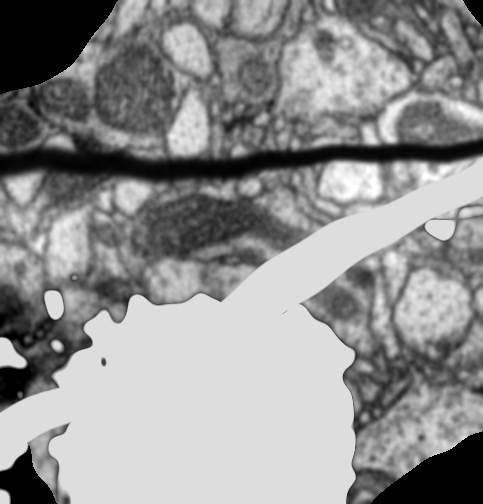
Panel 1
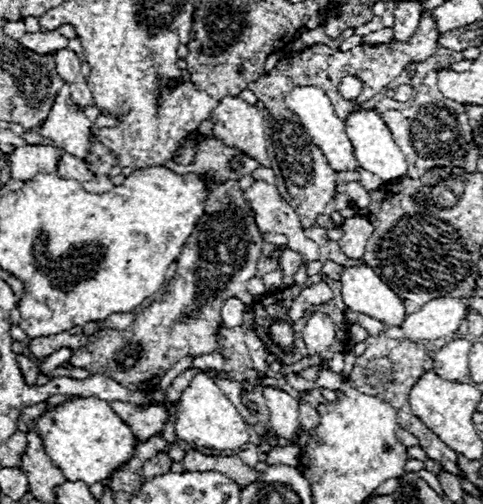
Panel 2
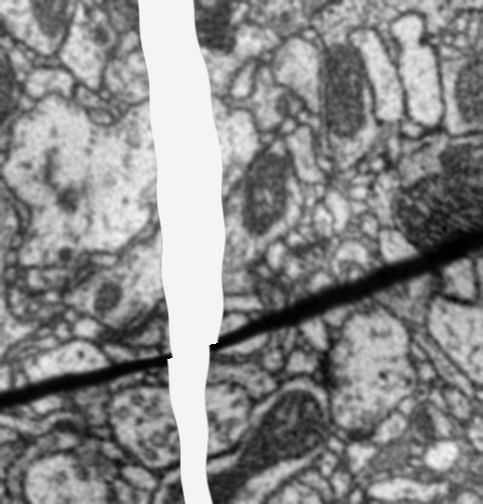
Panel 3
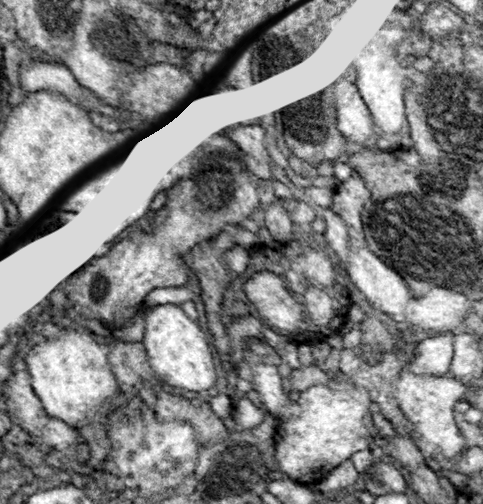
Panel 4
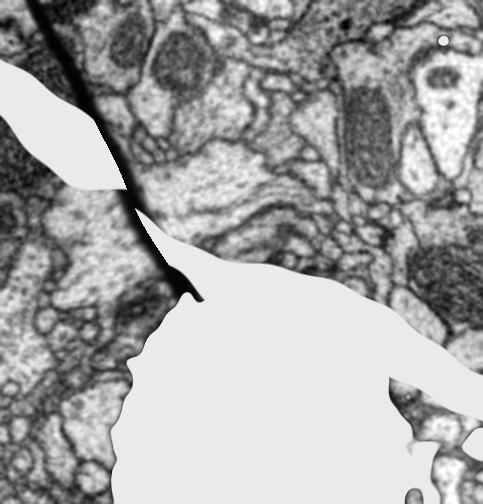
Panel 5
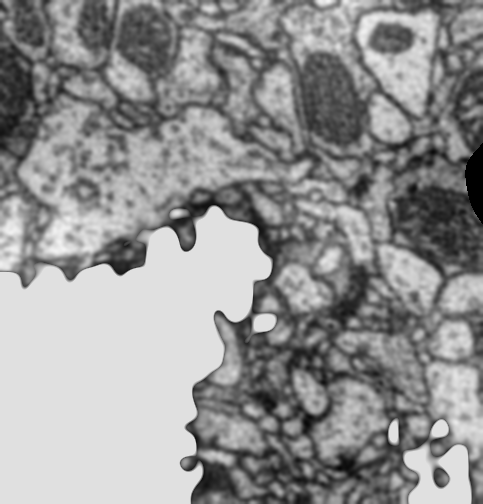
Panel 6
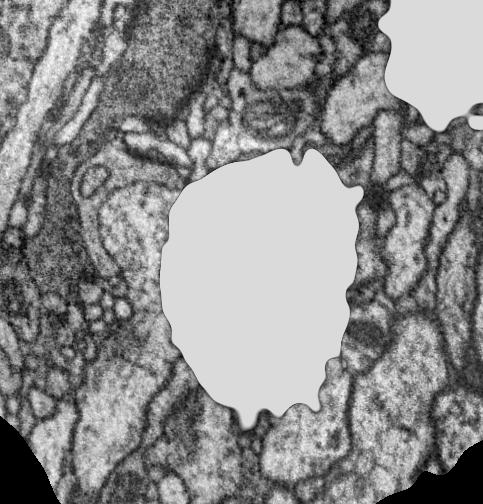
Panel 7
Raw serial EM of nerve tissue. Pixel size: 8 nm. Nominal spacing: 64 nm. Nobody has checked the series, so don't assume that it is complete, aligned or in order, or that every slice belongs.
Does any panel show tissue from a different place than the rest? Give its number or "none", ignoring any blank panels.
7

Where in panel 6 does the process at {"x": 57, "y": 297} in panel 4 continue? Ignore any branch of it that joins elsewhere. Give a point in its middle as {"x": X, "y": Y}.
{"x": 104, "y": 185}

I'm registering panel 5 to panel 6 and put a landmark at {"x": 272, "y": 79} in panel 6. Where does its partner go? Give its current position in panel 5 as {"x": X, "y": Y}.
{"x": 314, "y": 112}

